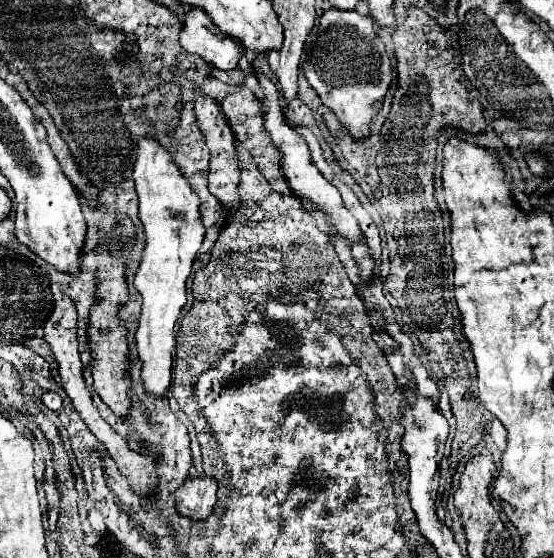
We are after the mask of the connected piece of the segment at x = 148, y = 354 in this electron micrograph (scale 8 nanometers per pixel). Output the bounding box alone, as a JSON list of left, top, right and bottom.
[134,139,204,397]

